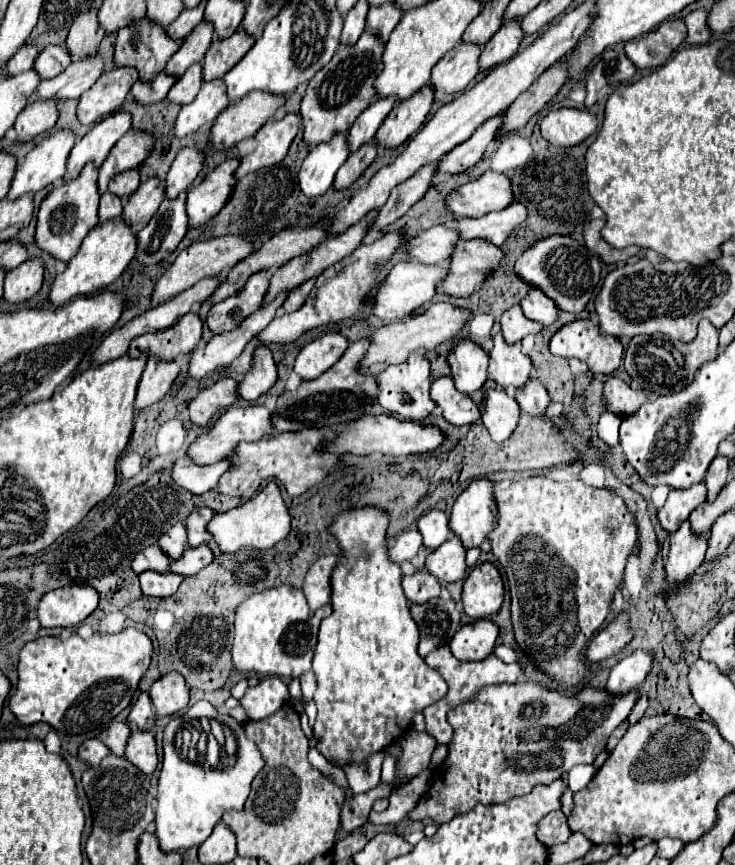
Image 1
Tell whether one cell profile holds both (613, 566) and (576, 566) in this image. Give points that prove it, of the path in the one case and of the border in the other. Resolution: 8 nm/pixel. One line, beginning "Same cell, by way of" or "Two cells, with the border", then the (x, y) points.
Same cell, by way of (595, 556)

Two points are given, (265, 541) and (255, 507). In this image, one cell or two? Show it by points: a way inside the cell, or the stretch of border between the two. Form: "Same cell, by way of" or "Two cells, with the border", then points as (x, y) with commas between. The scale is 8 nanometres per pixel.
Same cell, by way of (261, 524)

